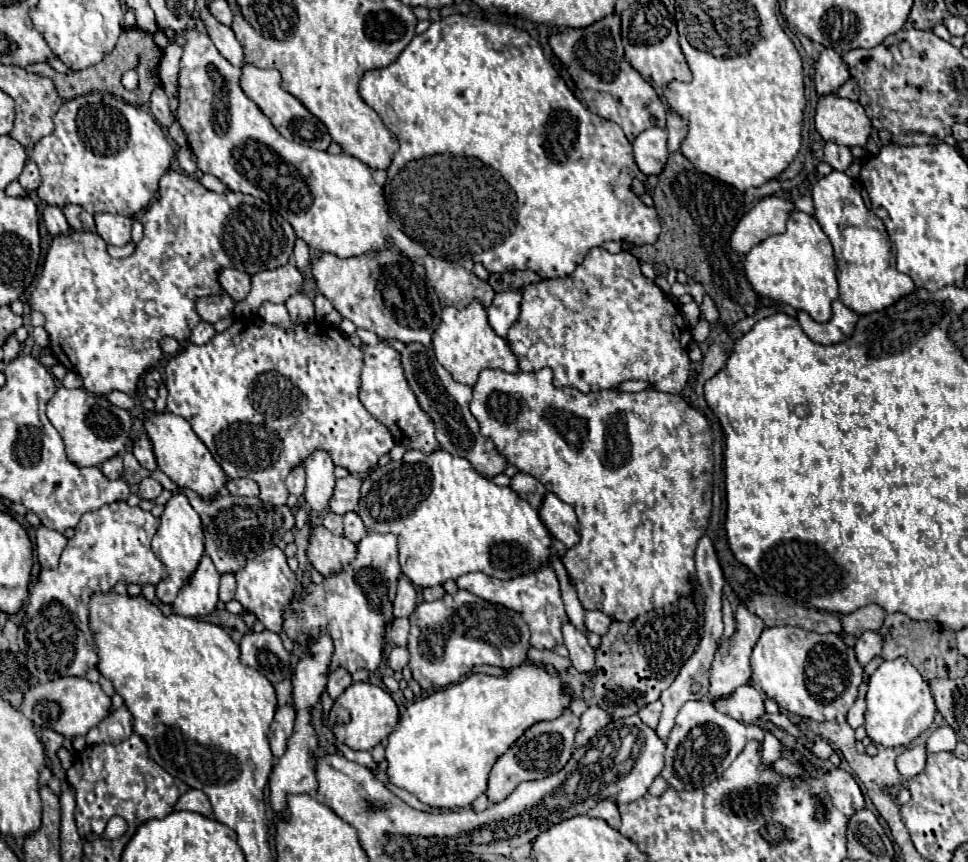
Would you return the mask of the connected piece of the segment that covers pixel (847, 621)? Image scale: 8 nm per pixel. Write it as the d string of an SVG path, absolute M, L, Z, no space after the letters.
M868 604L856 612L842 616L842 628L846 634L860 636L866 630L880 630L886 612L878 604Z

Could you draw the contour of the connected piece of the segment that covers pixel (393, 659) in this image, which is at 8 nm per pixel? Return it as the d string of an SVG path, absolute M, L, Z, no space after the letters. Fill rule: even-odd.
M402 646L392 648L392 652L390 652L390 656L388 656L388 664L390 664L390 668L392 668L394 672L402 672L402 668L408 664L408 660L410 660L410 654L408 654L408 650L402 648Z

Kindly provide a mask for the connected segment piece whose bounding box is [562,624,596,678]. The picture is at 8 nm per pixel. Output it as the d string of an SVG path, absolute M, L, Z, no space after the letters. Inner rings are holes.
M564 624L562 634L564 634L564 644L566 644L568 652L570 652L572 666L578 672L584 672L590 678L594 678L596 676L596 660L594 660L596 652L588 644L588 638L582 632L578 632L572 624Z

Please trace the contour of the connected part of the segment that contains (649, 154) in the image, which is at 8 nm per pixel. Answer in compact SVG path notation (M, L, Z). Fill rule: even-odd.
M648 128L644 134L638 134L634 140L634 158L638 168L650 176L650 174L660 174L664 168L664 162L668 158L668 148L666 148L666 130L664 128Z

